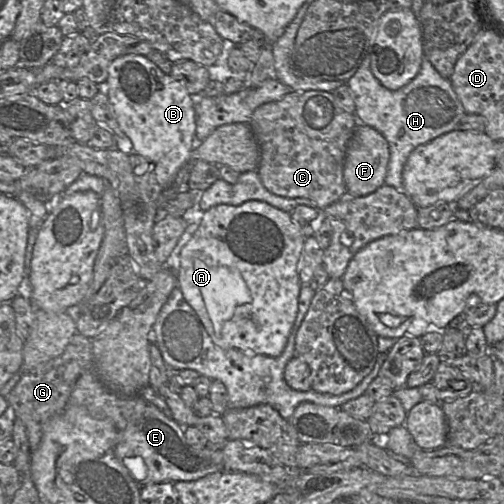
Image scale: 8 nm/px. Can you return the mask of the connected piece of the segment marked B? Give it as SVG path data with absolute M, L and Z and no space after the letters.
M128 54L113 60L104 89L117 123L131 140L136 154L154 164L158 184L164 188L187 162L196 138L194 103L183 82L165 74L144 55Z

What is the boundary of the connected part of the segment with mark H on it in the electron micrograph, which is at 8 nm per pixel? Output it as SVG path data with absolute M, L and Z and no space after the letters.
M367 54L346 85L352 93L357 120L376 129L388 142L390 157L384 185L400 190L403 186L403 168L411 152L418 146L456 130L456 125L465 114L450 80L443 78L425 57L420 71L409 84L398 90L389 90L372 74L370 54Z

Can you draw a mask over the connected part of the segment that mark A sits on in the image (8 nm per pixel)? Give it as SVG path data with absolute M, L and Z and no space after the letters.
M262 201L239 206L220 204L202 213L200 222L178 257L177 287L194 309L213 343L222 349L278 357L287 345L297 312L302 283L299 260L305 237L290 213Z

